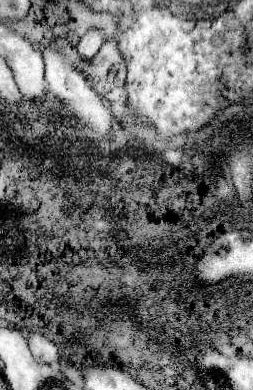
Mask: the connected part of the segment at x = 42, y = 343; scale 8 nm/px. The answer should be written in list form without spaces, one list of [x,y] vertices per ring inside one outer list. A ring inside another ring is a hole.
[[[37,336],[37,346],[29,340],[29,348],[31,348],[33,356],[35,356],[39,362],[43,362],[43,364],[55,366],[55,364],[59,362],[59,358],[61,358],[59,348],[57,348],[51,340],[47,340],[47,338],[43,338],[43,336]]]

